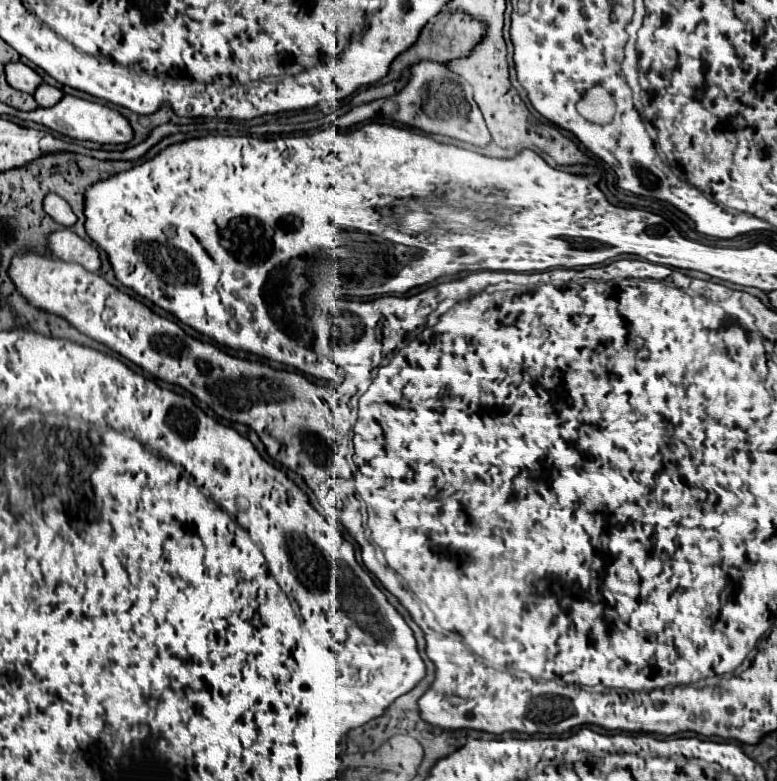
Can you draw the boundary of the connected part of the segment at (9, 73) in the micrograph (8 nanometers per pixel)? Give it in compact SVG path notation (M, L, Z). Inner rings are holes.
M10 62L10 64L6 64L4 74L6 74L6 82L14 90L22 90L26 94L34 94L34 90L42 82L42 78L36 74L36 70L32 70L30 66L26 66L22 62Z

